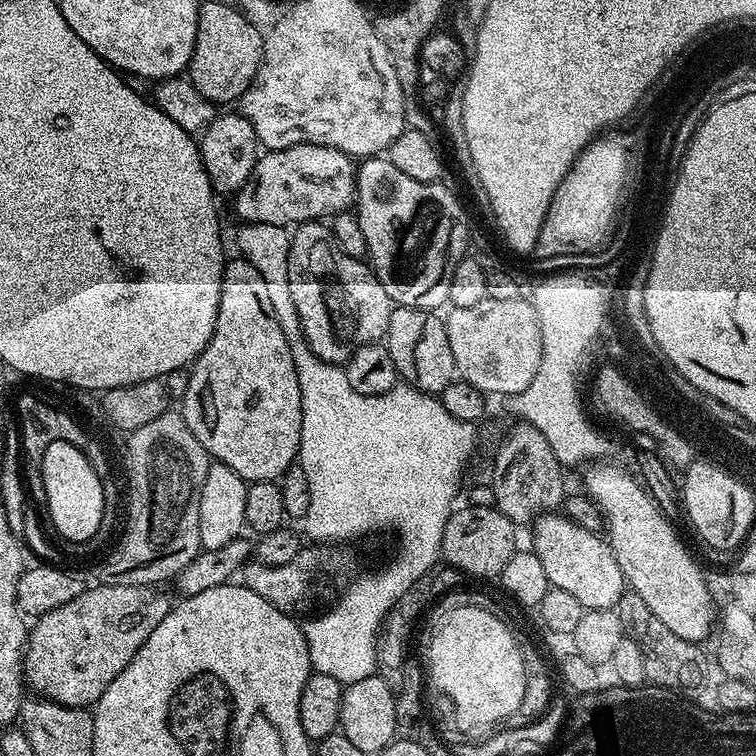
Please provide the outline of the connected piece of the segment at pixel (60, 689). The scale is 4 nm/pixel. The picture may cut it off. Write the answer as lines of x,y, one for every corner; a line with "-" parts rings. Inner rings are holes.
103,582
97,583
97,585
97,588
85,587
84,591
78,594
78,598
50,610
31,625
28,633
28,647
24,649
24,682
31,691
32,688
36,691
33,693
37,697
53,700
55,704
71,708
91,709
98,702
98,698
102,698
102,694
106,694
106,686
110,686
110,682
114,682
114,678
118,678
118,674
122,674
122,670
126,670
130,658
134,658
134,654
138,654
142,642
146,642
146,638
150,638
150,634
154,634
158,622
162,622
162,618
166,618
166,614
172,609
173,601
168,600
167,594
160,592
164,590
156,586
114,586

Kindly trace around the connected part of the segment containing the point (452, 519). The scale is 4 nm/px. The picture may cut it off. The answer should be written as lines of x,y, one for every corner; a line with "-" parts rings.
457,507
446,522
440,547
443,559
448,559
458,571
465,572
468,576
499,578
502,570
506,570
506,562
510,562
518,550
517,525
497,508
463,507

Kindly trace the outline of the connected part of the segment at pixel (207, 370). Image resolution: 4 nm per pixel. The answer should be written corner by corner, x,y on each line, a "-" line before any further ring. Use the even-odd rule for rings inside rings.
243,258
229,259
224,265
222,294
218,302
218,318
214,334
188,372
186,394
182,397
182,415
190,434
198,438
215,463
230,466
246,482
279,481
291,464
297,463
302,434
302,390
298,390
298,370
286,334
274,318
266,282
254,266

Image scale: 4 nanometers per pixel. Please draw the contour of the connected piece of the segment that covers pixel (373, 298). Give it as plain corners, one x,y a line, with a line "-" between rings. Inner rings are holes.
324,222
299,225
291,233
288,259
290,298
298,309
304,341
328,364
348,363
356,350
383,341
388,334
393,302
376,273
364,260
350,258

